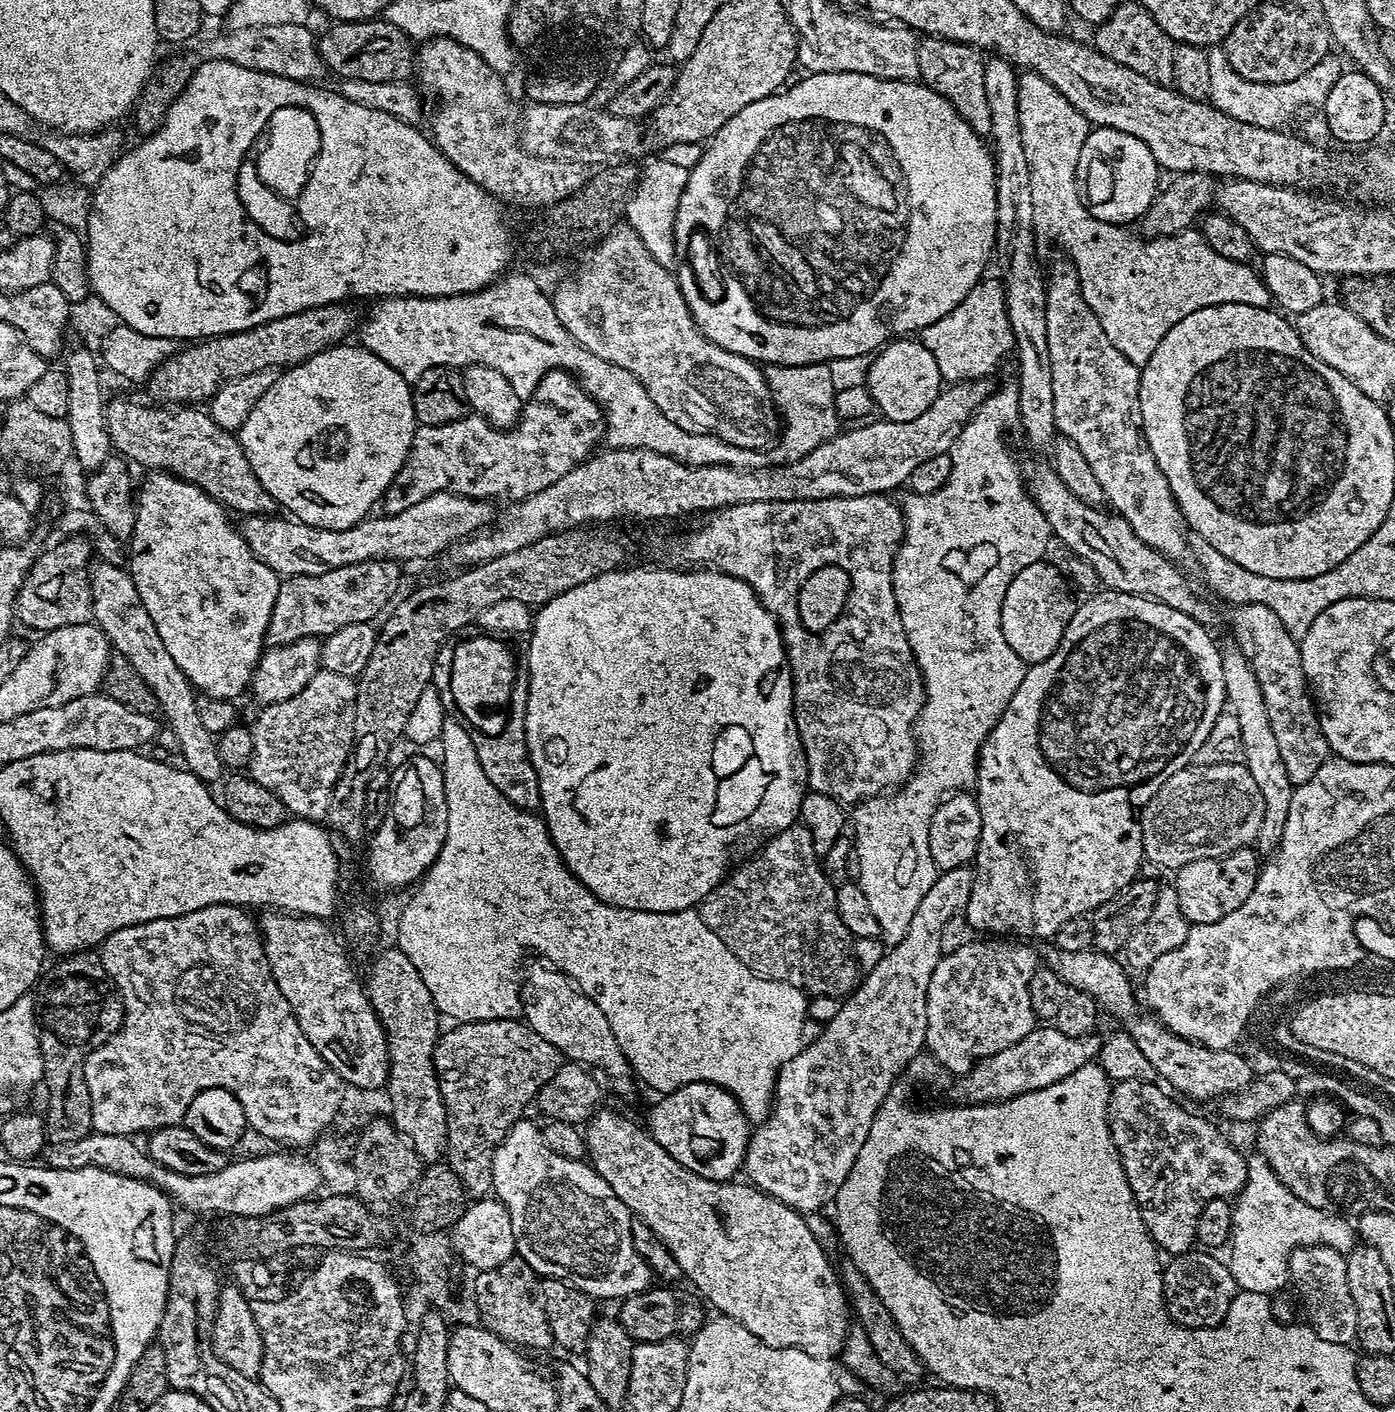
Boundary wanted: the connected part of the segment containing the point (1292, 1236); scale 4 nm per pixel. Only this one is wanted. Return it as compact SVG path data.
M1259 1154L1253 1156L1247 1159L1247 1182L1233 1201L1230 1224L1235 1232L1228 1267L1241 1291L1269 1295L1284 1282L1287 1283L1288 1251L1300 1243L1315 1243L1319 1237L1314 1228L1298 1228L1298 1222L1296 1226L1290 1224L1290 1218L1283 1215L1282 1200L1292 1198L1294 1193L1277 1178L1265 1157Z

